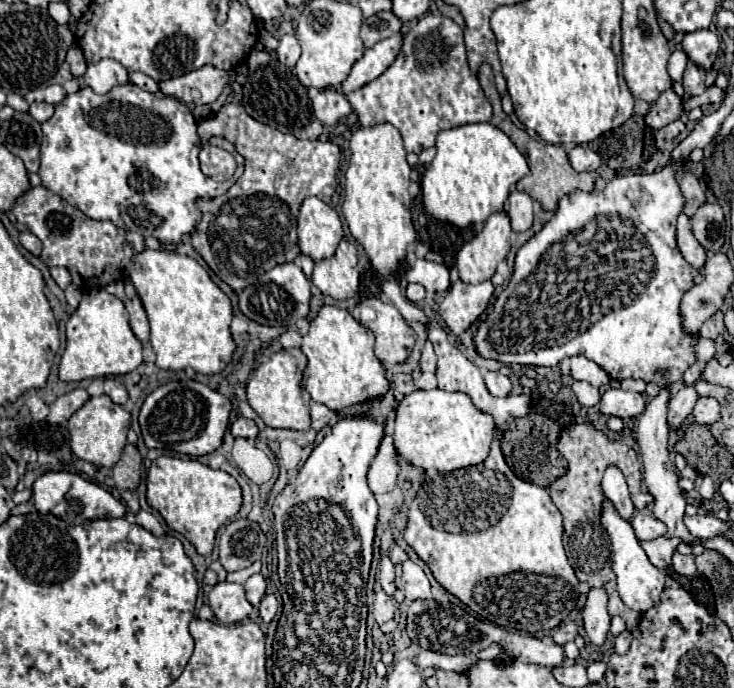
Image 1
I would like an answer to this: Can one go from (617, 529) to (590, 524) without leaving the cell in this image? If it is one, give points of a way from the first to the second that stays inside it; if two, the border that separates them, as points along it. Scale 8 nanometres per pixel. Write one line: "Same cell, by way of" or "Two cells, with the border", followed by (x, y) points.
Two cells, with the border (602, 500), (601, 520), (607, 534), (610, 536), (611, 550), (613, 551), (612, 569), (616, 574), (617, 592), (620, 599), (630, 608)

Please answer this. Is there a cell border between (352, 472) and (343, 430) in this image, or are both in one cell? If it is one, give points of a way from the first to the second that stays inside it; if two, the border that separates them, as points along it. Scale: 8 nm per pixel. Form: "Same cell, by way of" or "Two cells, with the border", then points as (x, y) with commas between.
Same cell, by way of (342, 451)

